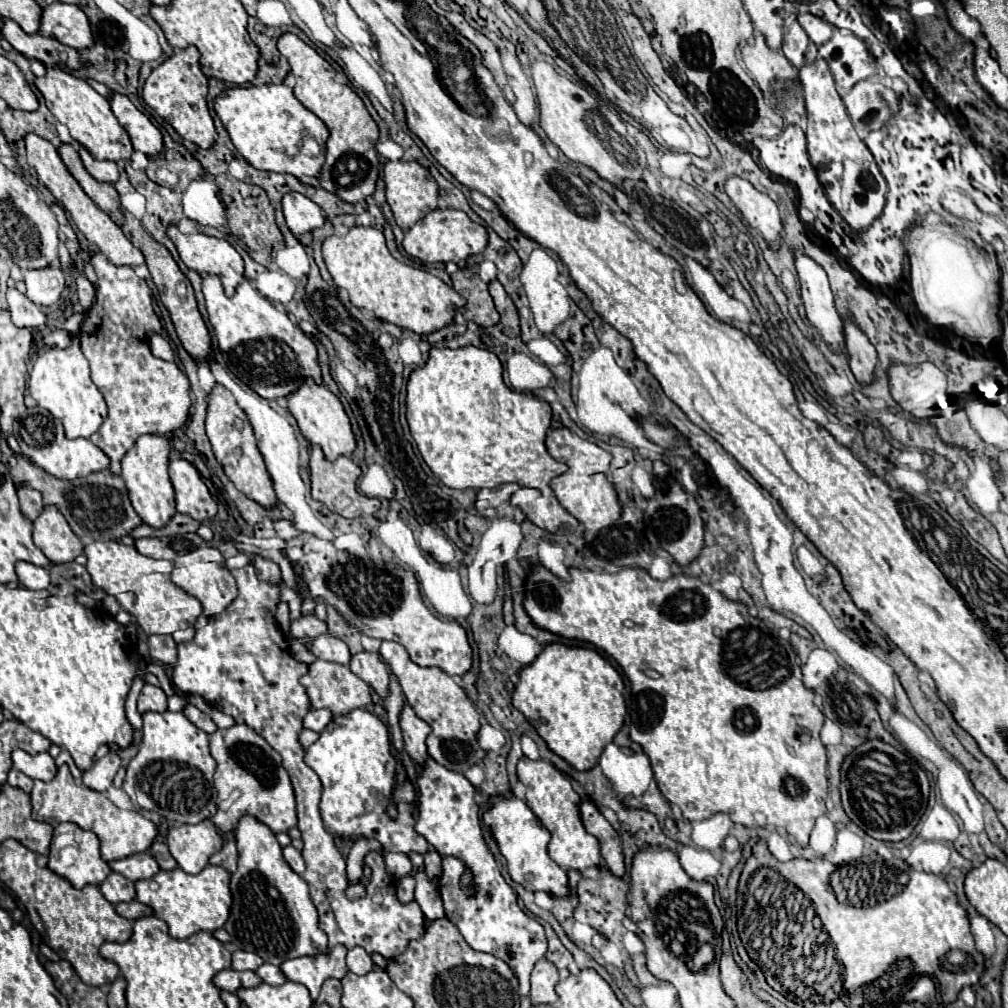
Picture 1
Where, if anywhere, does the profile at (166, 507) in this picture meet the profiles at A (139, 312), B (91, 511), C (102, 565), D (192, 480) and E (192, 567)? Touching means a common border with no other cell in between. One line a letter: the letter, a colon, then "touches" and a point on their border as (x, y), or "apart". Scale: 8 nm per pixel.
A: touches (134, 446)
B: touches (129, 499)
C: apart
D: touches (171, 482)
E: apart

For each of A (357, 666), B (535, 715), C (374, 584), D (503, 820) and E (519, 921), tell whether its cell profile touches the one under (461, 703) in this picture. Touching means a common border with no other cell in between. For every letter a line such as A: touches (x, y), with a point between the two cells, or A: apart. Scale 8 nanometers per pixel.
A: touches (384, 662)
B: apart
C: touches (415, 662)
D: apart
E: touches (446, 766)

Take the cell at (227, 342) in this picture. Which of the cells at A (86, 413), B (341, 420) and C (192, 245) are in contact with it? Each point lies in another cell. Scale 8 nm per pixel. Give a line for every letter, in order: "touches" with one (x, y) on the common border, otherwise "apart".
A: apart
B: touches (301, 383)
C: touches (221, 282)

